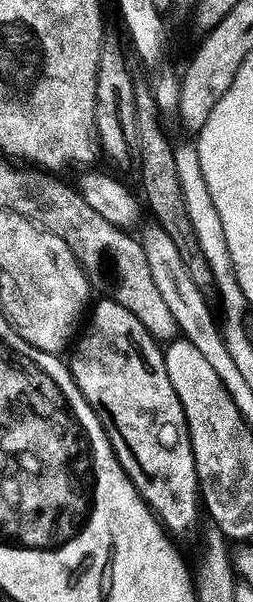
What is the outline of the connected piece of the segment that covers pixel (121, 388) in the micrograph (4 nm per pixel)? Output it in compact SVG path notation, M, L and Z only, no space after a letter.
M107 297L97 303L89 315L91 324L87 323L82 328L70 352L71 376L77 381L85 401L89 401L93 413L97 413L113 445L115 456L121 461L125 473L131 478L141 497L158 515L167 534L182 541L189 538L195 530L200 530L201 488L185 409L181 405L181 397L177 397L177 389L173 389L173 381L169 381L164 348L145 329L145 325L141 325L141 321L137 321L137 317L133 317L133 313L129 313L129 309L125 309L125 305L121 305L115 298Z

